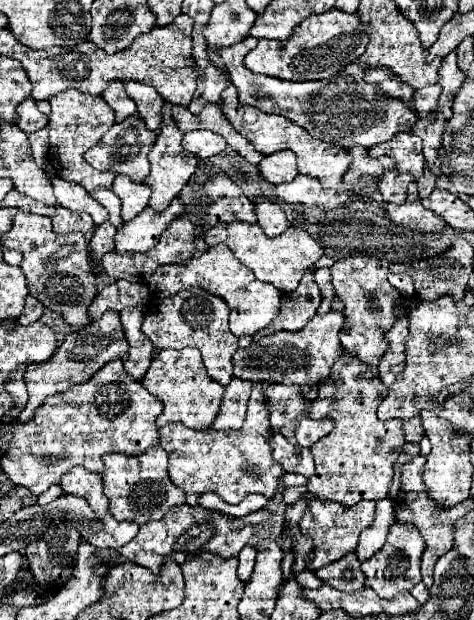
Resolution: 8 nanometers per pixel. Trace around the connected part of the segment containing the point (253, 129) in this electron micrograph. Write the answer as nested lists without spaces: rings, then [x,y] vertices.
[[[231,82],[223,90],[221,108],[223,108],[223,114],[227,116],[227,120],[233,124],[233,128],[239,134],[243,134],[255,146],[255,150],[259,150],[263,154],[273,154],[273,152],[279,152],[279,150],[293,150],[297,154],[299,170],[303,174],[317,176],[321,180],[323,188],[331,188],[331,190],[343,190],[343,188],[347,188],[347,190],[353,190],[355,194],[359,194],[363,190],[363,186],[353,186],[353,188],[351,186],[339,186],[341,176],[345,174],[345,170],[351,164],[351,158],[349,158],[349,154],[343,148],[339,148],[335,144],[327,144],[327,142],[315,140],[311,134],[307,134],[305,128],[299,128],[297,124],[291,124],[283,116],[265,114],[259,108],[251,108],[251,106],[239,104],[239,98],[237,98],[237,92],[235,92],[235,84],[231,84]]]

